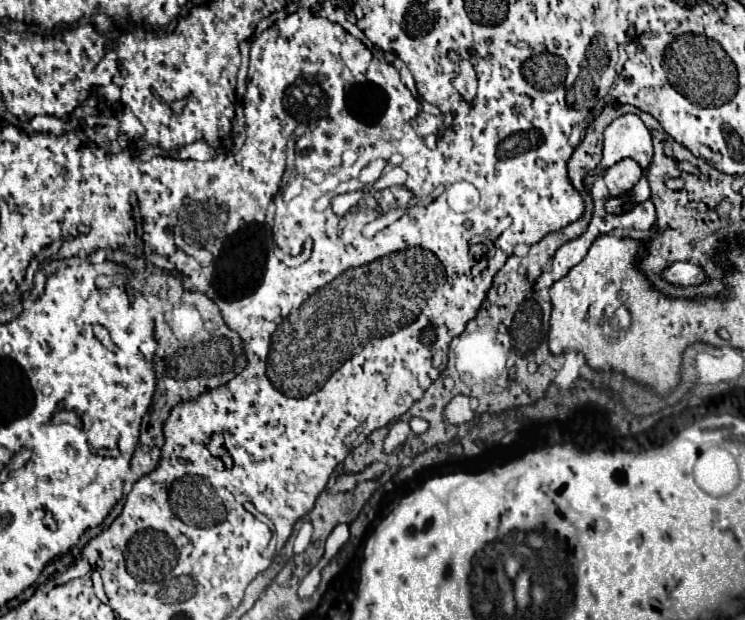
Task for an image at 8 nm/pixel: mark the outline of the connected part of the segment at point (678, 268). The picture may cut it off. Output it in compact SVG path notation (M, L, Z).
M674 262L662 270L662 280L672 286L700 286L708 282L708 276L700 264Z

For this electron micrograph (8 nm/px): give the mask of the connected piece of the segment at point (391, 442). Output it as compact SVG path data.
M398 420L394 426L390 426L390 432L388 432L386 440L384 440L384 452L392 454L396 448L400 448L400 444L404 444L404 440L408 438L408 434L410 434L408 422Z

